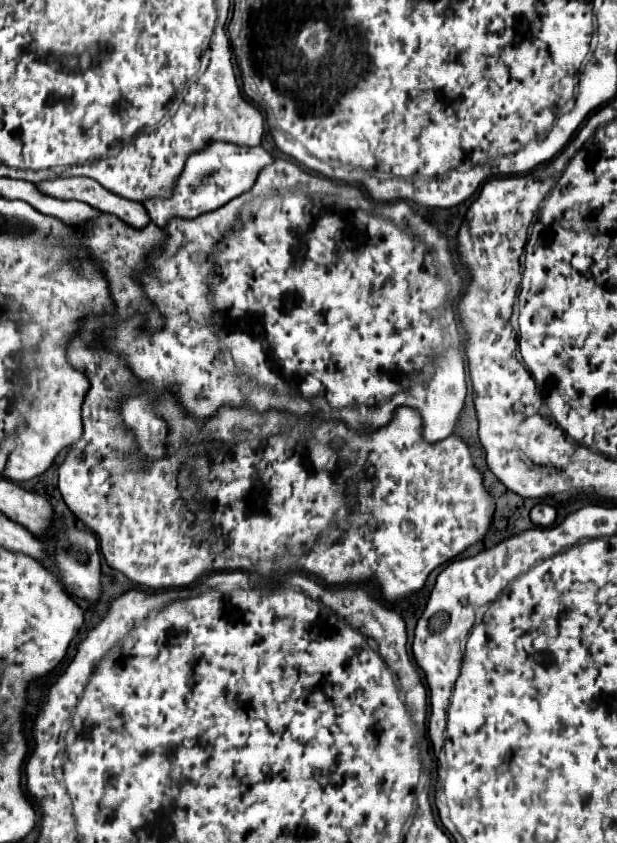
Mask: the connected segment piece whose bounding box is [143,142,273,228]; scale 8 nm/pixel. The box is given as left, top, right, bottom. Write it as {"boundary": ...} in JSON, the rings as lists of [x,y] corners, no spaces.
{"boundary":[[[211,142],[207,148],[199,150],[197,154],[191,154],[191,158],[187,160],[187,164],[183,168],[183,174],[179,176],[179,180],[173,188],[171,198],[167,198],[167,200],[149,198],[143,202],[143,206],[147,208],[151,220],[159,228],[165,228],[171,218],[191,220],[191,218],[197,218],[209,210],[215,210],[215,208],[227,204],[229,200],[249,192],[255,184],[257,174],[269,164],[273,164],[273,158],[261,146],[249,148],[249,146],[229,144],[229,142]]]}

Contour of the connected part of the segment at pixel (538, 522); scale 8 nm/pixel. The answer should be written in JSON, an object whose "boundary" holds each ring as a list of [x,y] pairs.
{"boundary":[[[535,504],[531,508],[531,520],[535,526],[551,526],[555,522],[555,508],[549,504]]]}

